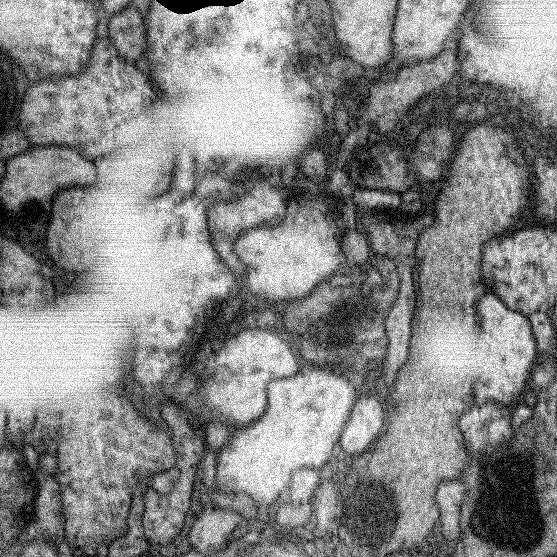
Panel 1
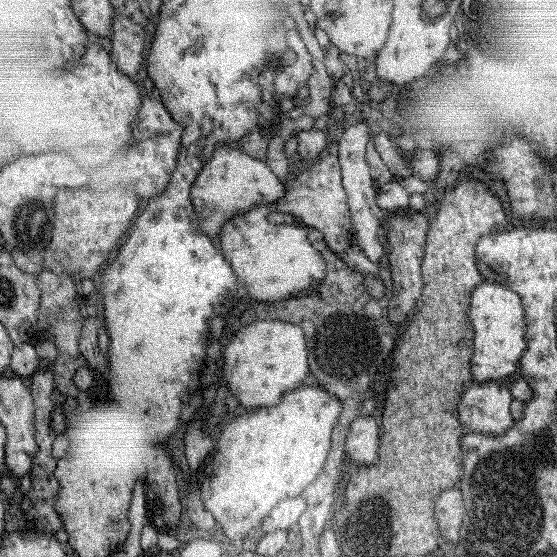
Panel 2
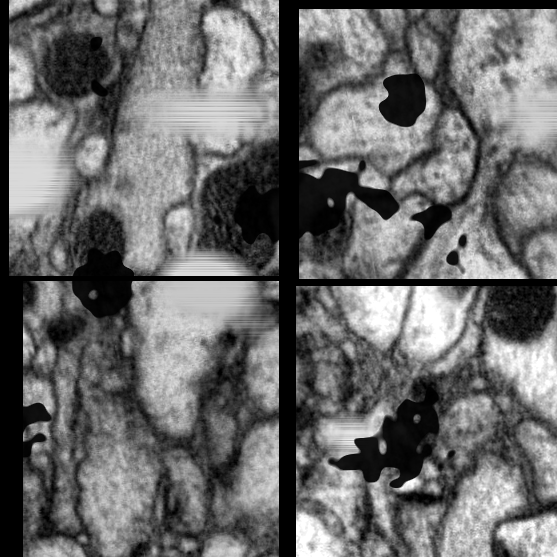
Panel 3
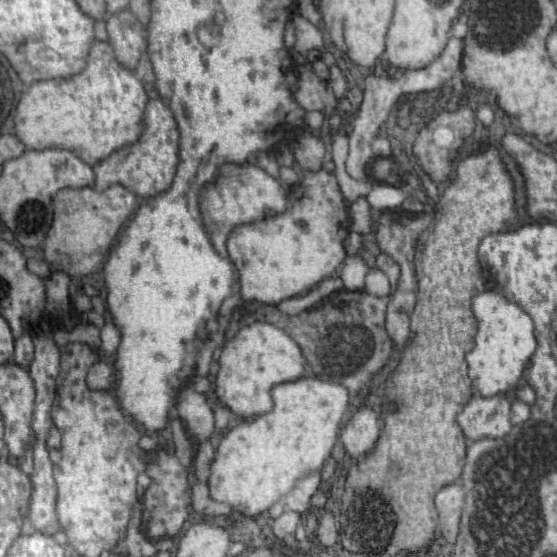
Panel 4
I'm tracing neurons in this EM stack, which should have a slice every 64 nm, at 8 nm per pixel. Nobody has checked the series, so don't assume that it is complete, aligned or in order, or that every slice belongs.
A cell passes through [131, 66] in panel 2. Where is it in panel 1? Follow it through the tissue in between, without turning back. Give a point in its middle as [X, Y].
[127, 29]

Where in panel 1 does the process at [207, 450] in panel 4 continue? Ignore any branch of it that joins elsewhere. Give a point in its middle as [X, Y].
[209, 463]

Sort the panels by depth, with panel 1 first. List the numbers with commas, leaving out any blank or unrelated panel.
1, 4, 3, 2

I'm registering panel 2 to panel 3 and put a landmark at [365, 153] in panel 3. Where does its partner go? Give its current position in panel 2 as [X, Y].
[67, 144]

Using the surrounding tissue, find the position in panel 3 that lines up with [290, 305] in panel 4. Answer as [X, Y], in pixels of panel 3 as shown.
[20, 23]

